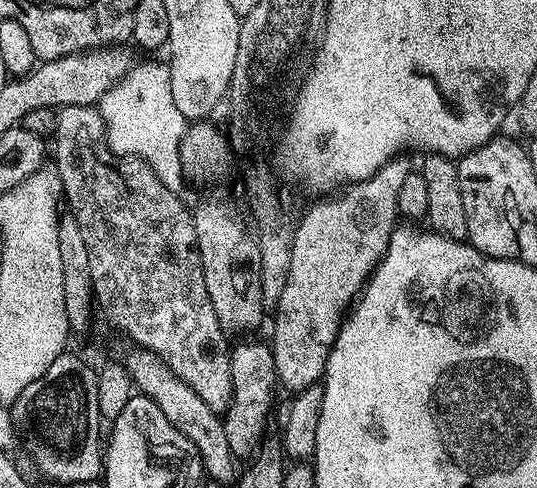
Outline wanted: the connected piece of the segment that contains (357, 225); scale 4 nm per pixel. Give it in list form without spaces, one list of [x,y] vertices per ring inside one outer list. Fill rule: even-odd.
[[[407,155],[394,157],[392,161],[386,161],[372,177],[364,181],[353,181],[350,185],[340,188],[334,195],[316,200],[319,202],[309,206],[307,214],[294,226],[291,235],[289,275],[285,291],[281,291],[279,304],[274,310],[275,334],[269,338],[278,384],[282,388],[284,385],[285,388],[291,389],[292,394],[322,382],[327,360],[335,347],[345,314],[362,294],[363,286],[371,278],[371,274],[379,266],[379,260],[389,247],[399,217],[397,194],[401,191],[401,183],[405,183],[405,178],[413,171],[409,158]]]

